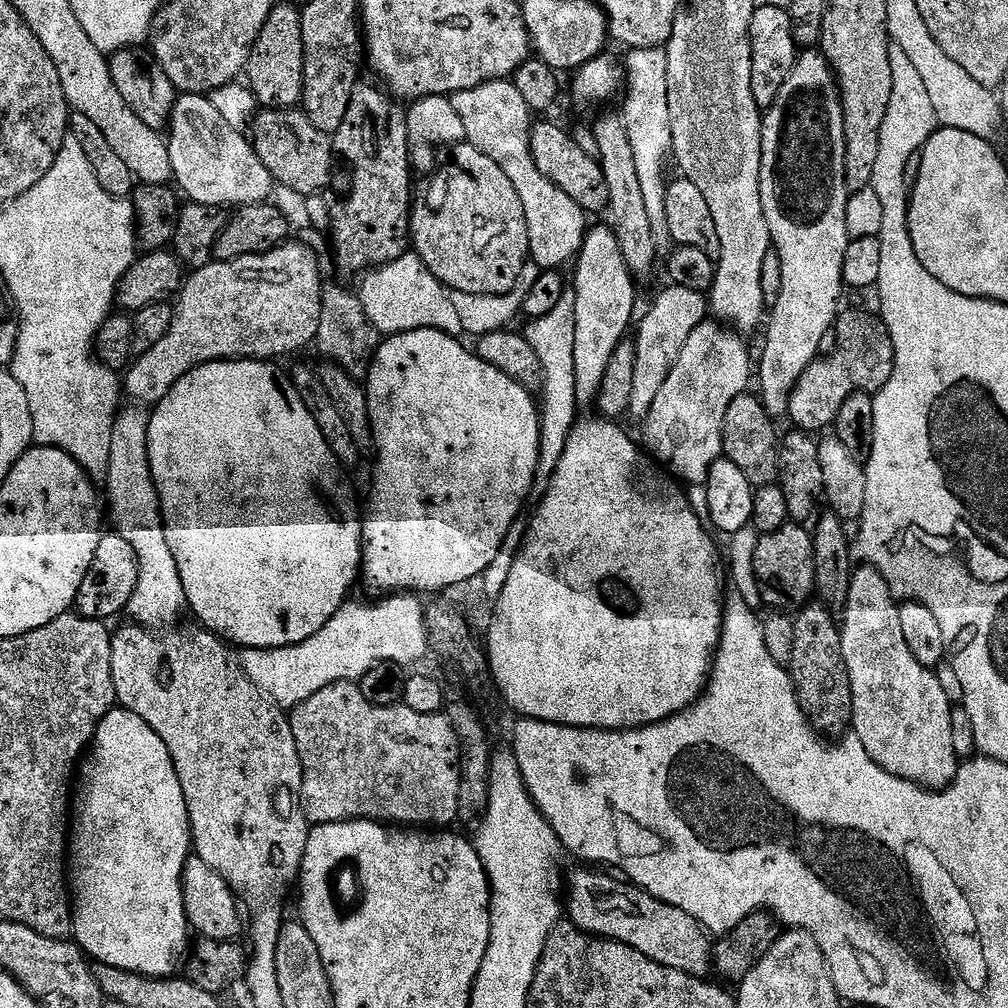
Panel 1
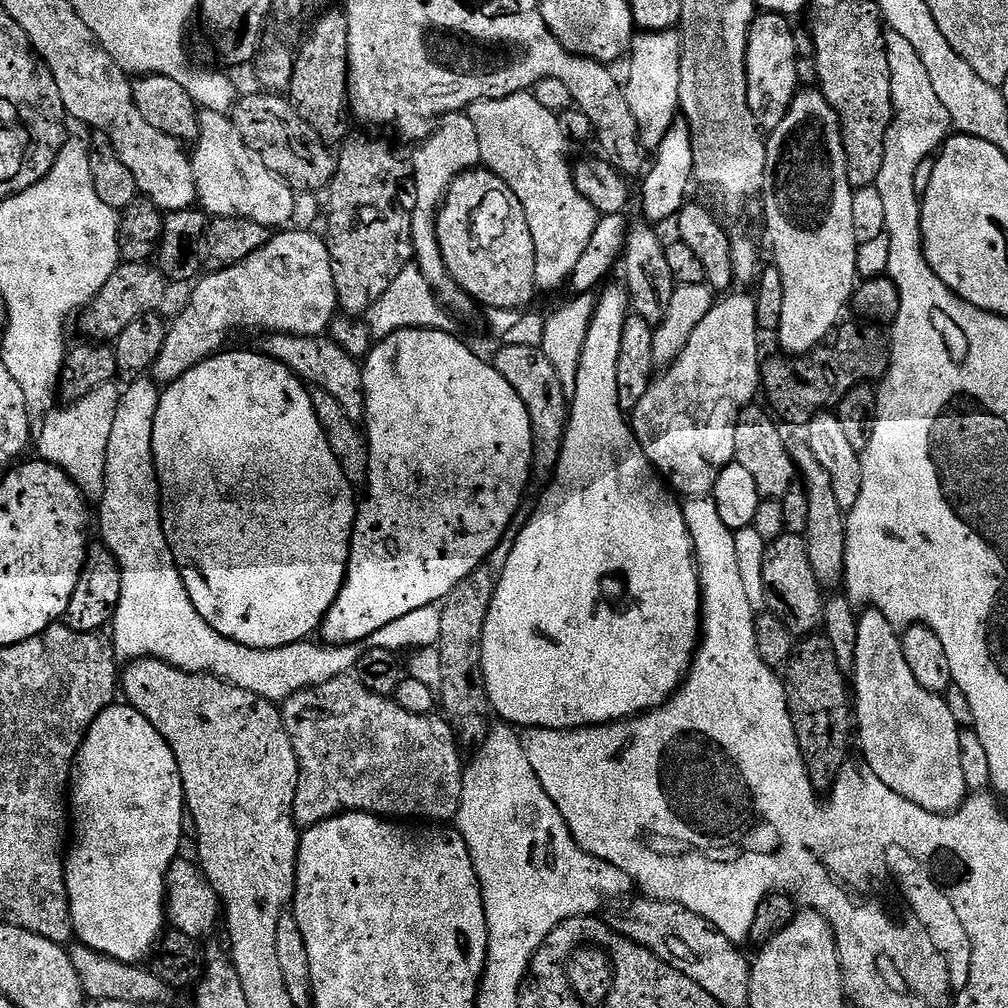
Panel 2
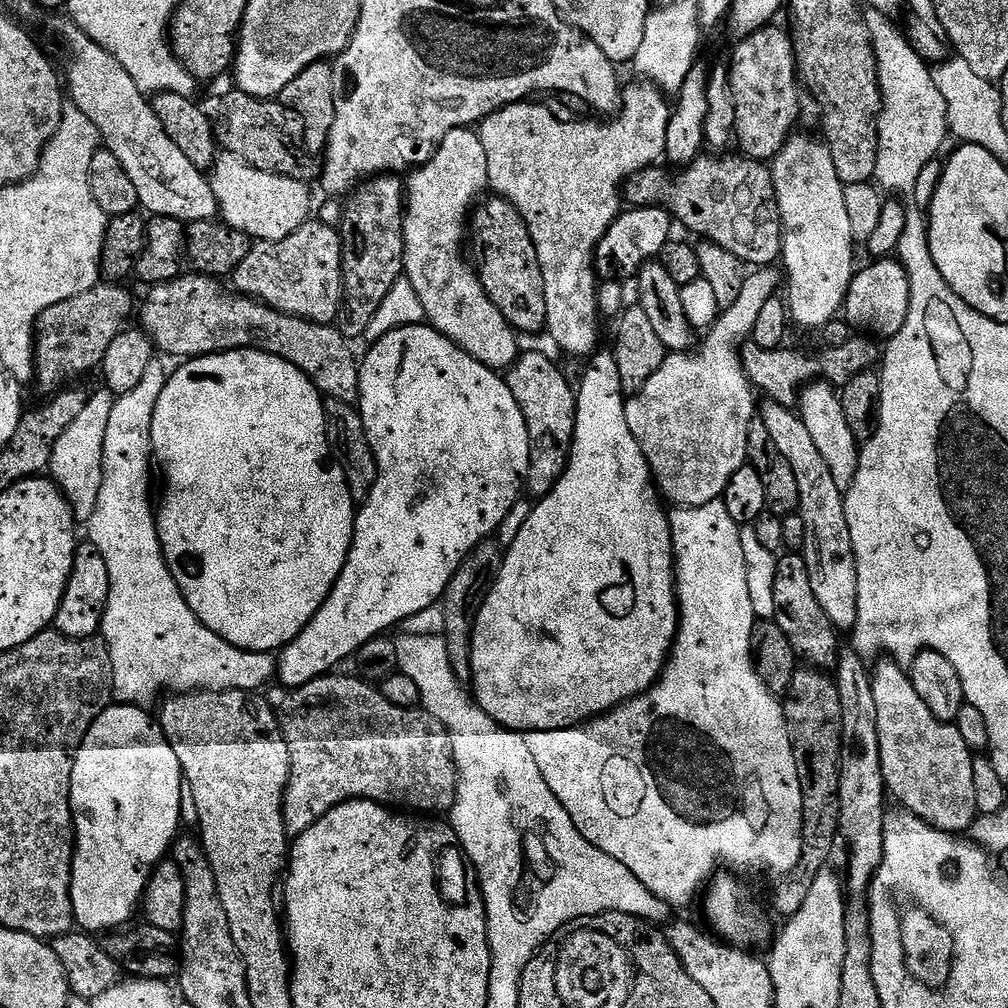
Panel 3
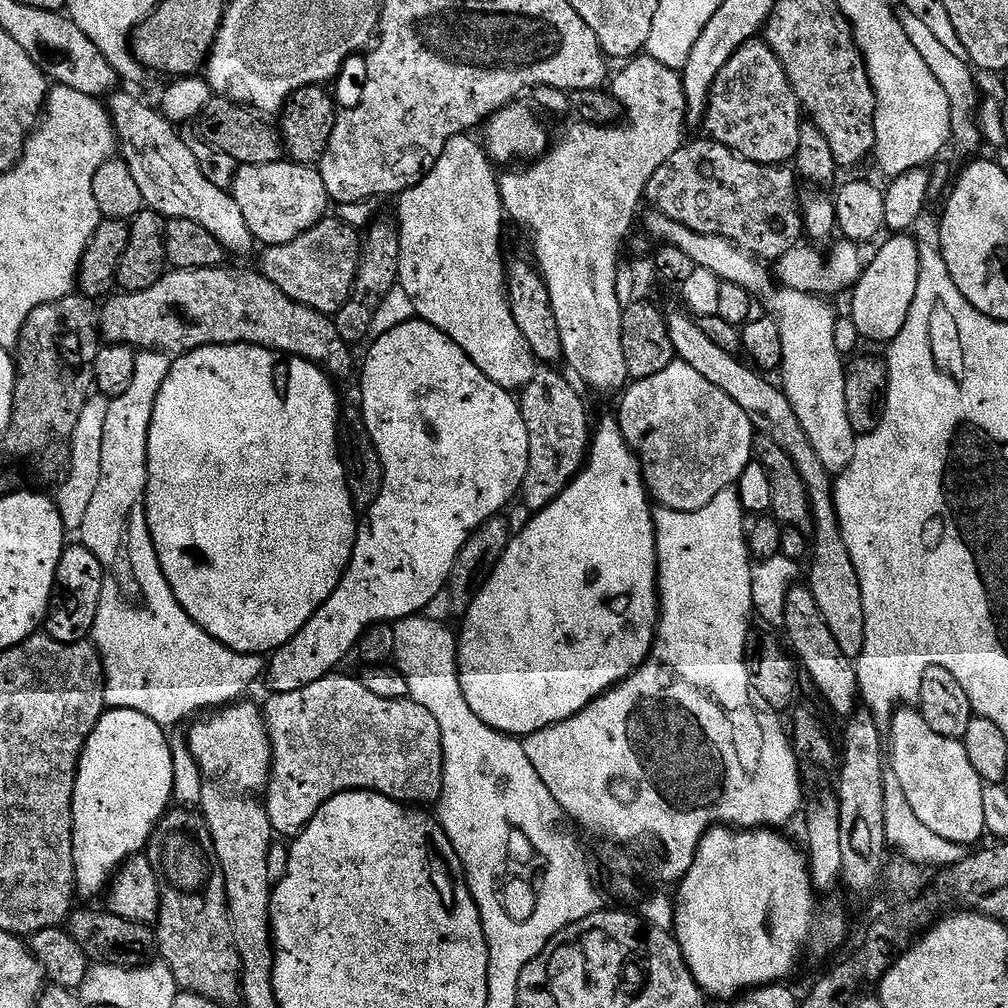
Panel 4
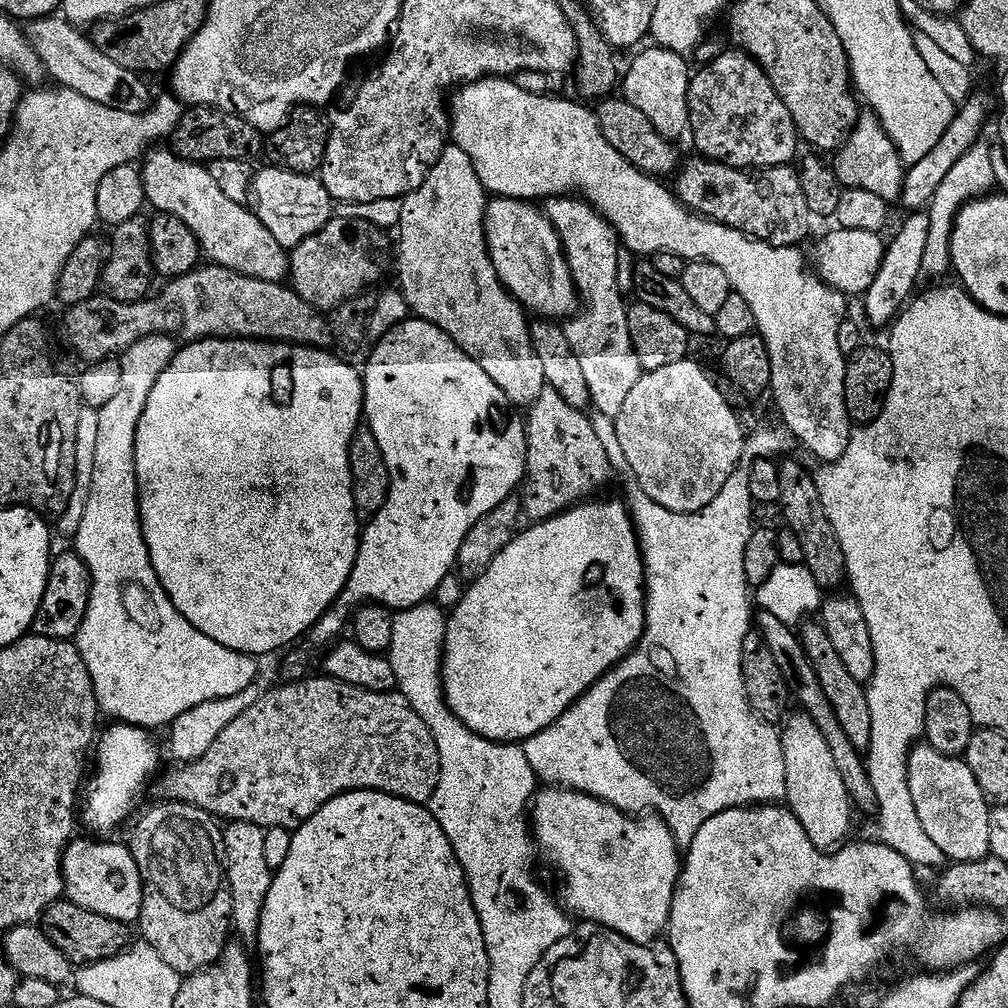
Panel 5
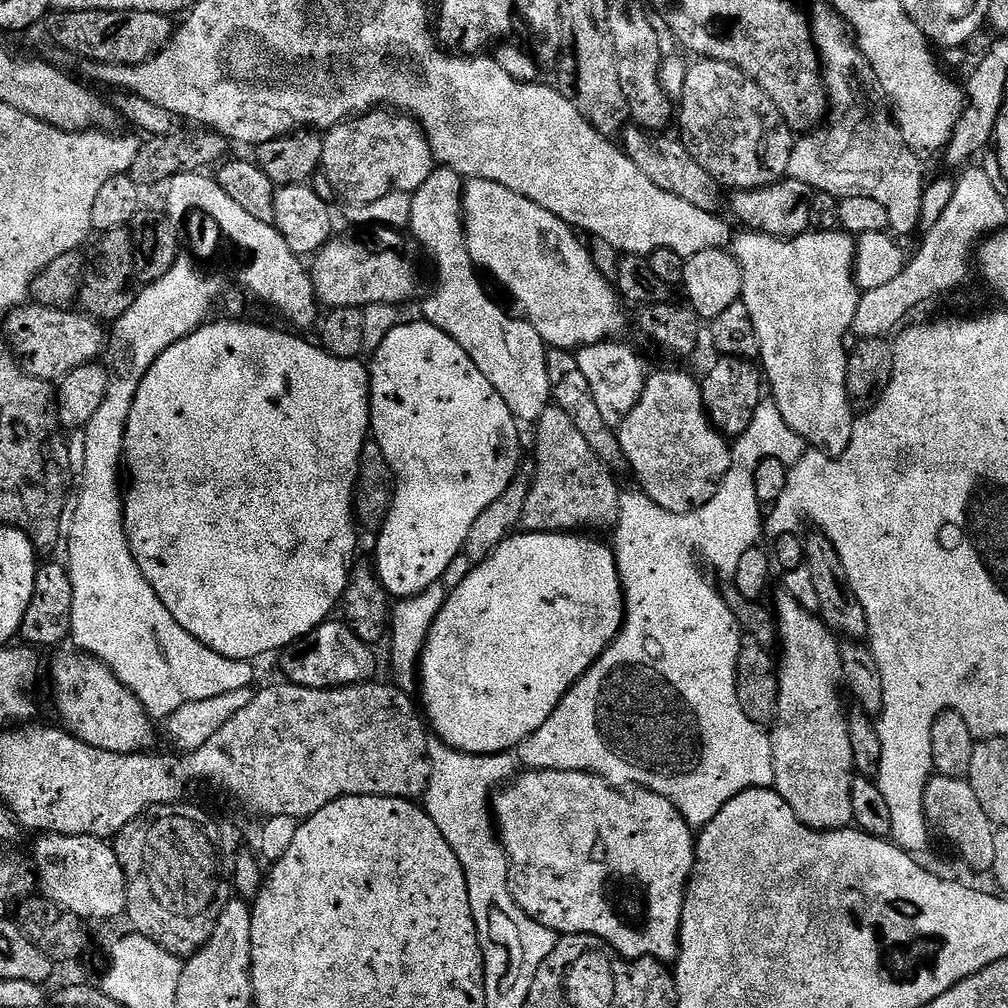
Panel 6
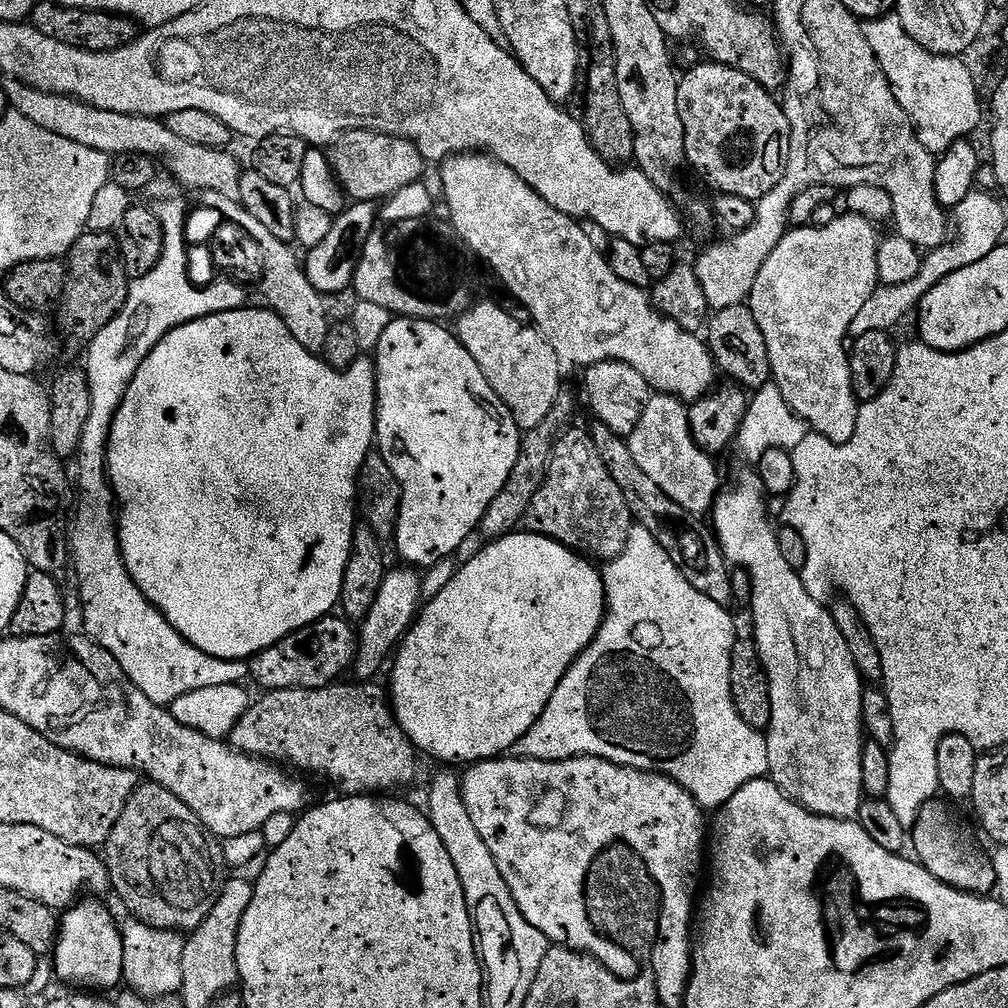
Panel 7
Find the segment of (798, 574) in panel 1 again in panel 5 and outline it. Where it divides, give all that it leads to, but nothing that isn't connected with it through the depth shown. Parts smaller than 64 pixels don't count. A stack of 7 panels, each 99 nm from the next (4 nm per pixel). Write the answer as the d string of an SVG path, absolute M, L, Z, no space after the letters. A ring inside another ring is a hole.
M804 622L799 625L798 635L806 654L810 658L810 666L814 666L814 674L818 674L818 682L822 682L822 690L826 693L826 702L834 706L834 714L838 714L838 723L846 738L860 753L867 753L872 738L870 726L870 702L865 685L858 682L846 670L846 665L838 659L834 646L830 643L830 634L826 634L823 624L819 622Z

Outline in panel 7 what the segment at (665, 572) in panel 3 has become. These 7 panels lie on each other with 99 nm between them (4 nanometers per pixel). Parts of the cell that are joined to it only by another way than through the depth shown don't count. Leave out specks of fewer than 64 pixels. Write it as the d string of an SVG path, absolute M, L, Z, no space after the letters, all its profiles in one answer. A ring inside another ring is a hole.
M517 530L500 540L485 543L484 549L471 562L459 565L450 578L450 582L433 600L427 601L419 609L412 627L405 633L404 639L394 652L392 666L392 688L390 687L390 703L396 713L396 722L410 742L416 747L417 753L433 756L441 760L441 765L456 766L464 764L471 766L481 760L494 760L511 753L516 743L523 738L526 730L538 722L542 710L546 710L546 702L558 690L558 682L570 670L570 666L590 646L592 639L598 634L600 623L604 621L606 605L604 603L604 578L601 569L593 561L583 557L578 552L562 546L557 540L545 536L537 536L534 532Z

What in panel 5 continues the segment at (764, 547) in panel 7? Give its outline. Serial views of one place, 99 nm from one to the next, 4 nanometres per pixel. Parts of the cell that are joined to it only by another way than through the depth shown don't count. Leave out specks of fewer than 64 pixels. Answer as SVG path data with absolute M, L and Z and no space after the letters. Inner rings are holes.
M792 714L783 725L780 741L786 758L787 807L796 815L798 822L802 822L802 830L806 830L816 848L835 850L841 847L849 839L854 809L842 777L838 770L834 770L834 758L830 755L830 746L826 746L826 738L822 738L822 730L814 726L810 717Z

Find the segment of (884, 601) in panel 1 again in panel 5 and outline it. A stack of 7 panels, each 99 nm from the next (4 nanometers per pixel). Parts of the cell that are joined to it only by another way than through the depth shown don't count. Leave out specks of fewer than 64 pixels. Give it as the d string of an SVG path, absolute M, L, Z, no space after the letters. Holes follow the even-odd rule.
M927 744L916 745L908 756L908 781L910 782L914 810L918 814L922 828L934 842L934 846L937 846L938 850L942 850L945 859L953 863L964 863L966 861L980 861L989 857L990 812L992 808L985 795L982 794L982 788L966 760L943 755Z

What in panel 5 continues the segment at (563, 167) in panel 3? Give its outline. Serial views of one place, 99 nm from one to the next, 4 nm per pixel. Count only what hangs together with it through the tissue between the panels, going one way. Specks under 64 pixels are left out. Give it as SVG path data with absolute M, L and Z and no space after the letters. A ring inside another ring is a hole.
M659 46L645 47L645 52L637 51L632 65L626 68L622 76L622 92L626 99L642 110L657 131L669 141L679 141L679 136L689 131L688 91L692 85L692 76L688 64L679 52L671 52ZM555 197L547 201L546 215L560 236L579 299L588 303L585 312L584 309L577 311L564 324L564 333L578 354L578 362L582 362L586 386L590 386L591 407L614 418L642 375L634 342L630 342L629 305L624 304L626 296L618 284L618 270L622 263L620 236L612 228L612 223L583 198Z

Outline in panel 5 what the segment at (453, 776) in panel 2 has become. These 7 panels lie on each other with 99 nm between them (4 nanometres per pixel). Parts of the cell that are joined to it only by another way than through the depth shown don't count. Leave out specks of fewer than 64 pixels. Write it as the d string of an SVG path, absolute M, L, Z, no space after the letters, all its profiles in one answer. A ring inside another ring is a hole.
M320 674L317 680L305 678L295 682L284 682L281 685L281 688L272 688L269 692L267 689L260 695L258 702L254 702L254 706L250 706L250 710L246 710L246 714L234 718L234 722L230 722L230 726L226 726L226 730L222 730L222 734L218 734L214 746L210 746L210 750L206 750L206 754L201 760L195 760L193 764L172 766L176 768L170 769L160 784L161 790L164 791L163 799L177 804L192 804L195 808L206 810L210 815L224 822L256 824L265 830L272 827L295 830L305 824L311 816L318 814L318 810L322 810L322 806L326 806L326 802L347 792L385 792L391 796L423 805L427 805L431 801L440 777L438 746L434 742L434 734L430 734L426 722L422 722L422 718L418 718L414 706L410 706L410 702L406 702L406 698L401 696L399 691L362 690L337 680L329 680L324 674Z

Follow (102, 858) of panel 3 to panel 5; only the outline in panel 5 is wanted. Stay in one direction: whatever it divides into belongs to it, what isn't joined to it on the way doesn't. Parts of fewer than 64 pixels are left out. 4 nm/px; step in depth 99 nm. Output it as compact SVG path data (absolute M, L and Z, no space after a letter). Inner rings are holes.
M135 724L111 725L113 728L103 729L98 740L96 752L96 773L92 781L87 781L88 797L82 800L82 820L96 831L96 834L112 832L136 808L136 799L140 796L140 787L144 779L160 764L160 756L156 753L156 744L152 741L153 733L147 728L138 728Z

